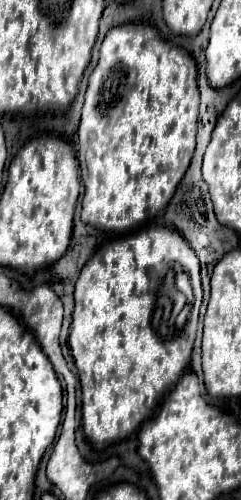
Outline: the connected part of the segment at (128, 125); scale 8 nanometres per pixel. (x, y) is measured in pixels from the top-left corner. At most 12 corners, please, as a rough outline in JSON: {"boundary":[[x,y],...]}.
{"boundary":[[147,24],[89,76],[81,220],[133,232],[195,150],[197,64]]}

